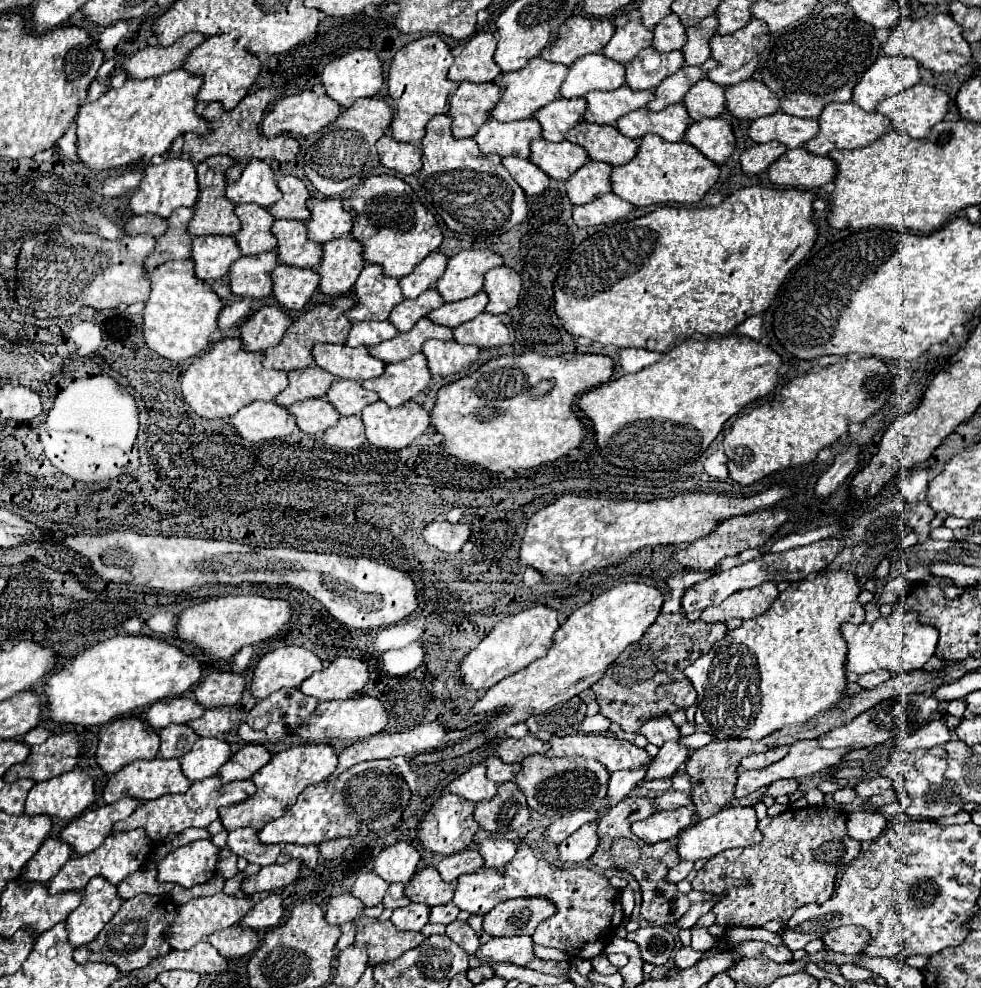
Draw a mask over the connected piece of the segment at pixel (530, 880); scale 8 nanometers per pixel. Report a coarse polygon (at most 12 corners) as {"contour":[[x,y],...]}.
{"contour":[[519,851],[503,877],[461,875],[453,903],[485,915],[545,897],[533,941],[593,959],[623,921],[619,891],[585,865]]}

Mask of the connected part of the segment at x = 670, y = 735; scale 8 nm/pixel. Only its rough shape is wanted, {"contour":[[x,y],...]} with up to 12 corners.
{"contour":[[669,717],[647,721],[639,729],[647,741],[677,741],[679,729]]}

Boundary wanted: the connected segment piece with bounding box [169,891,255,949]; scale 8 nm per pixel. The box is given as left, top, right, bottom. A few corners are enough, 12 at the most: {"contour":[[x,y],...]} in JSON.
{"contour":[[223,891],[179,907],[173,949],[189,949],[239,923],[253,905]]}

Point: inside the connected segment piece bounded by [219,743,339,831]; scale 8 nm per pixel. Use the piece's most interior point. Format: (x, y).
(278, 783)

